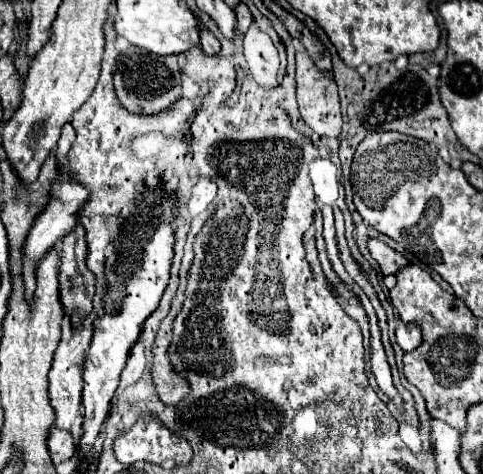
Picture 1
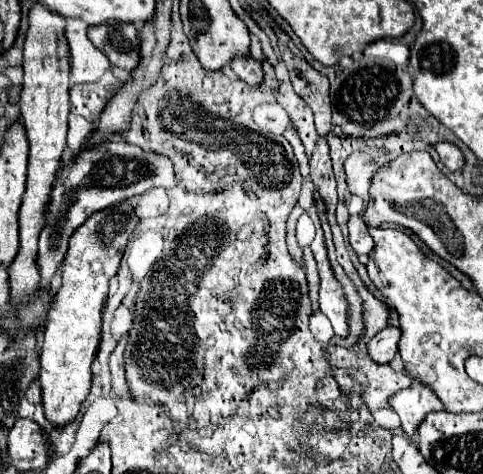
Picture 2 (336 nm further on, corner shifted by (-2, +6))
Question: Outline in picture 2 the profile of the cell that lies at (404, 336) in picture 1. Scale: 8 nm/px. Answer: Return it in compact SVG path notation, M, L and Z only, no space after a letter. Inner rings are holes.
M387 325L383 331L379 331L367 343L367 349L369 349L371 359L375 363L389 363L399 353L399 349L397 349L399 337L401 337L401 329L399 327L393 327L393 325Z

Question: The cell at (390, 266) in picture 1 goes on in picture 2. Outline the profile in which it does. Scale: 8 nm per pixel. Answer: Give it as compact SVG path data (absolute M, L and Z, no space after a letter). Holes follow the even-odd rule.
M353 215L349 219L349 243L357 255L369 255L373 249L371 235L367 233L367 225L361 215Z

